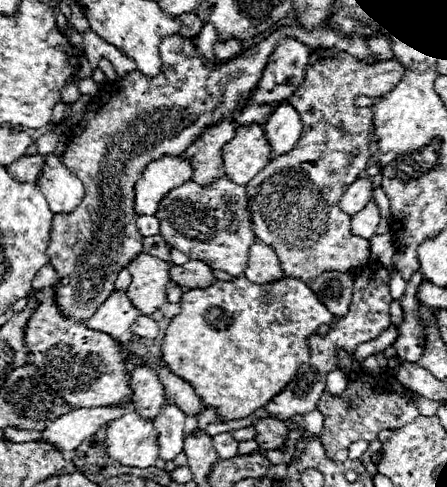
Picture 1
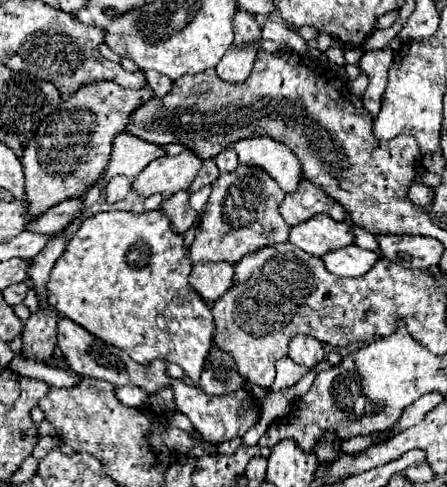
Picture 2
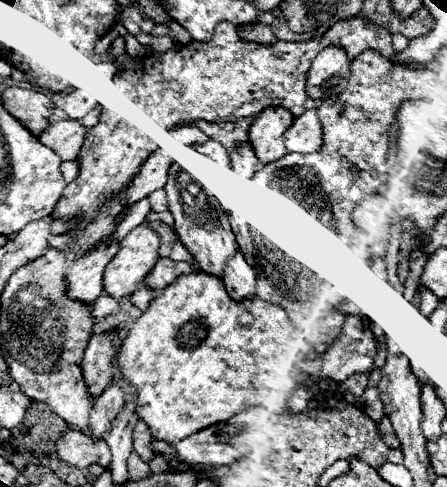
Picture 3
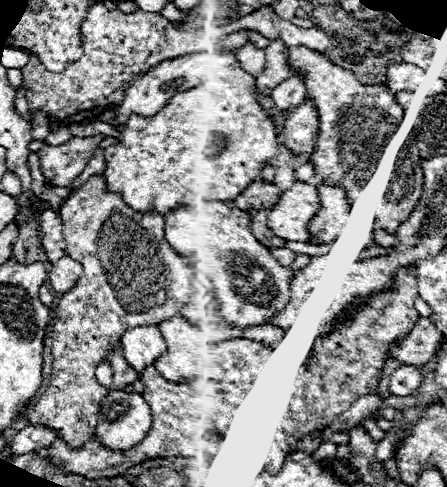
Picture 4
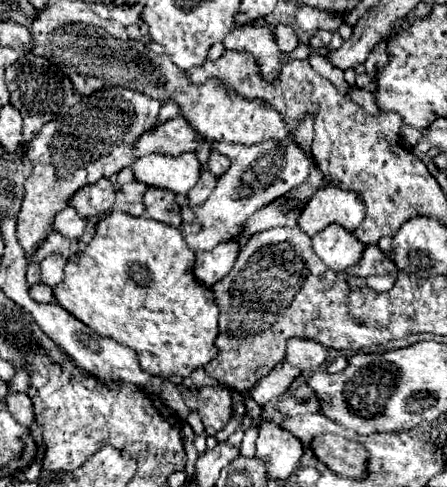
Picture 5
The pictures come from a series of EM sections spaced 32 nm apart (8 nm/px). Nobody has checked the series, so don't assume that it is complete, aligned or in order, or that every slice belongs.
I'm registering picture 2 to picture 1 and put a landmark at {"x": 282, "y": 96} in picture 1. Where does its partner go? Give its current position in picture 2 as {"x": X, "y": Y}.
{"x": 384, "y": 253}

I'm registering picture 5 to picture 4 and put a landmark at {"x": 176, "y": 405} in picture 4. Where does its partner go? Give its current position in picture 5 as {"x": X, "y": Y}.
{"x": 385, "y": 199}

